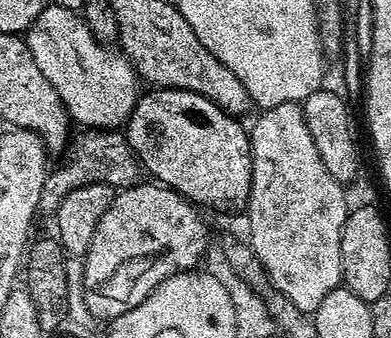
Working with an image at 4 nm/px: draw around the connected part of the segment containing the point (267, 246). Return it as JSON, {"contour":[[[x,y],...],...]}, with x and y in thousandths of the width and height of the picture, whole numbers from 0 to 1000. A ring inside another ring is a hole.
{"contour":[[[716,302],[716,314],[662,328],[660,358],[637,370],[645,456],[645,562],[634,607],[642,686],[634,713],[698,849],[726,867],[767,920],[801,929],[849,858],[875,840],[870,704],[890,636],[885,565],[831,500],[808,420],[780,367],[770,305]]]}

